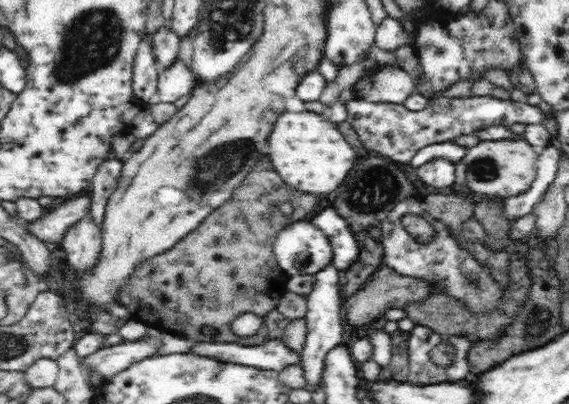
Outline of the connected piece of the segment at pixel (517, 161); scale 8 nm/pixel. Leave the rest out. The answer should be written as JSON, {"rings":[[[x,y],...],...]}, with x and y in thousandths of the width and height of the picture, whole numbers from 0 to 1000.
{"rings":[[[919,334],[882,344],[842,349],[838,359],[821,366],[817,381],[819,460],[831,475],[859,493],[900,488],[930,470],[942,438],[942,401],[947,379]]]}

